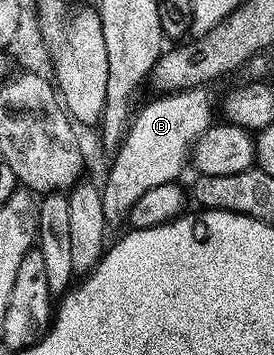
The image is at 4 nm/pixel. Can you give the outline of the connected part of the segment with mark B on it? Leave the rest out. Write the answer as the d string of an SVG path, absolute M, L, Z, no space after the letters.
M194 86L174 94L162 94L135 113L100 188L104 218L109 227L114 228L120 223L123 225L132 205L148 189L180 178L196 140L213 125L215 119L212 96L208 91L207 87Z

